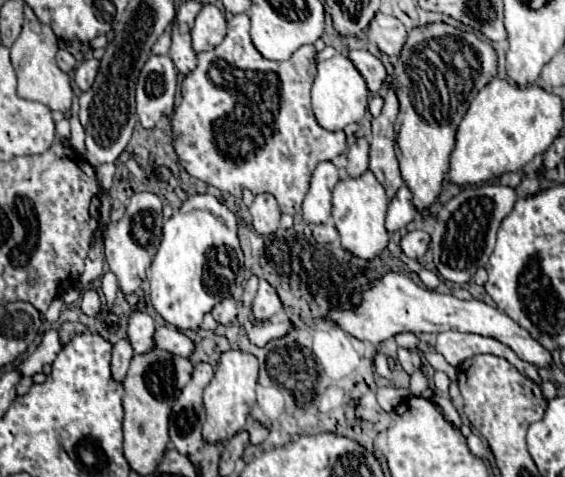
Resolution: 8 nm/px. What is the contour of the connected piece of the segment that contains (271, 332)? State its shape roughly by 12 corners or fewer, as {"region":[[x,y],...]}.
{"region":[[292,321],[258,323],[248,331],[256,345],[284,337],[292,329]]}

